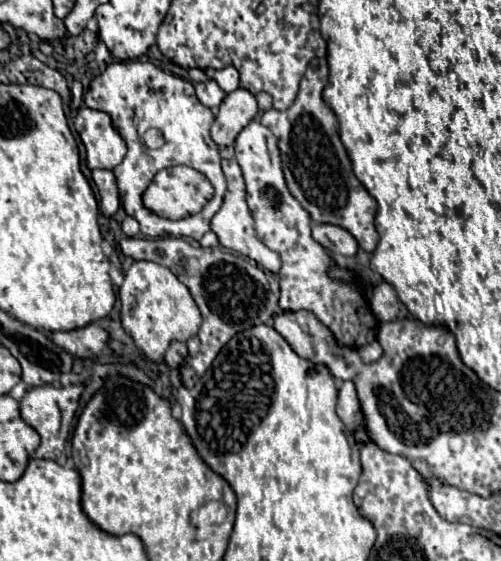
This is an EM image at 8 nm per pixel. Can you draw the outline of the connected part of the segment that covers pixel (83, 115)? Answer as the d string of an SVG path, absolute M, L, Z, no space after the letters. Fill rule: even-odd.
M82 106L74 118L74 128L80 134L86 156L88 156L88 168L116 168L124 154L124 138L118 134L112 118L104 114L102 110L92 110L88 106Z

